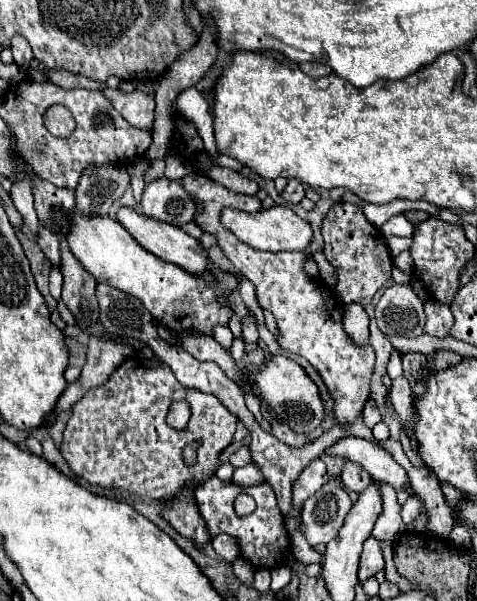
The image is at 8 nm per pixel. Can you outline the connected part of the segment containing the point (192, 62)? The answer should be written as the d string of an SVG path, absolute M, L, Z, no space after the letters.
M203 27L203 33L197 41L197 45L193 45L191 49L187 49L187 55L181 55L177 57L177 61L173 61L173 67L169 67L169 71L155 83L155 101L157 101L157 109L155 109L155 123L153 123L153 143L151 147L147 149L147 159L155 161L155 159L161 159L165 157L165 151L167 151L167 145L169 145L169 139L171 139L171 133L173 133L173 121L171 121L171 111L173 111L173 105L175 105L175 99L181 91L185 91L187 87L193 87L201 75L205 75L209 71L209 67L217 61L217 45L215 45L215 33L211 33L215 29L209 29L209 27Z

